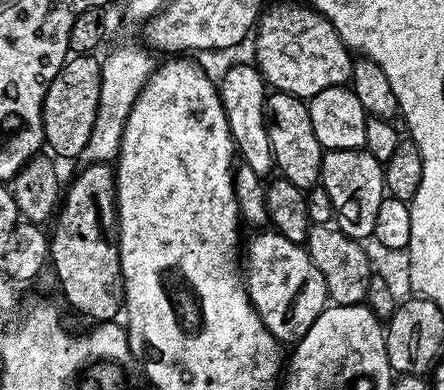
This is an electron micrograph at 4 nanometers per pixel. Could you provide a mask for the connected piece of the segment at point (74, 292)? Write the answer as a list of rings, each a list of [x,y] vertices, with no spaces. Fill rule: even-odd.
[[[101,163],[99,165],[87,165],[81,168],[80,175],[73,181],[72,186],[67,186],[66,192],[63,194],[62,200],[59,202],[58,212],[55,214],[54,222],[56,226],[50,229],[50,265],[56,268],[56,277],[60,280],[60,289],[64,292],[64,297],[81,313],[84,317],[96,321],[92,323],[112,323],[119,318],[122,313],[124,303],[124,280],[122,279],[122,271],[120,270],[120,252],[114,240],[116,232],[116,178],[114,169],[111,164]]]

